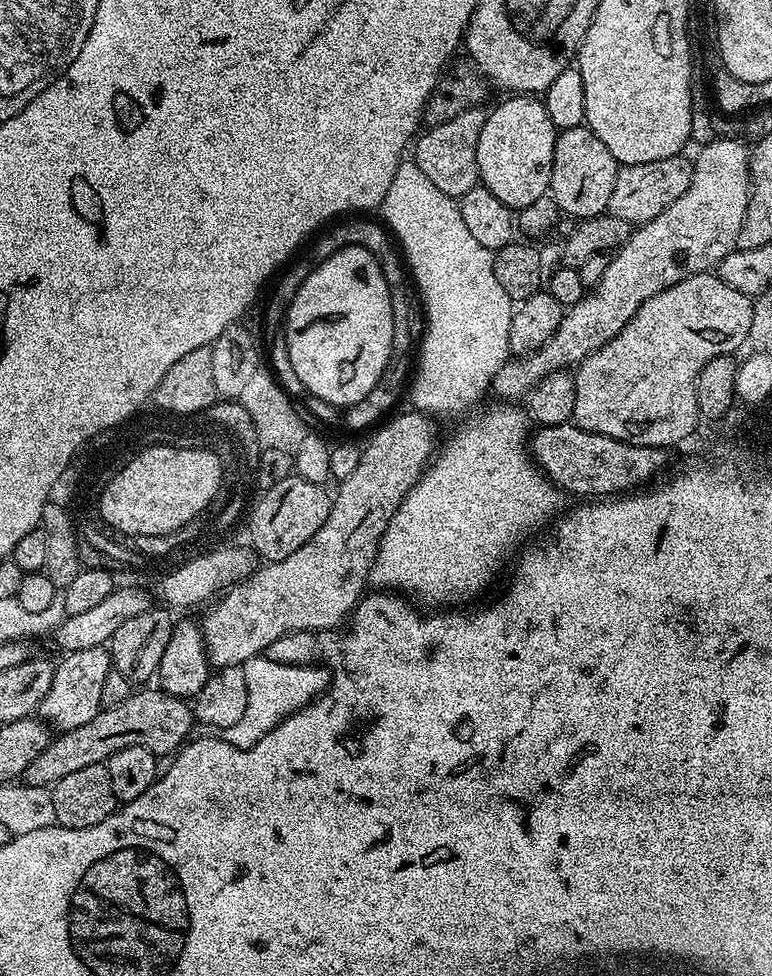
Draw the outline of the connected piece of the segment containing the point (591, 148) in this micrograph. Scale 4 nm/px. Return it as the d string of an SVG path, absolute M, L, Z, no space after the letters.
M586 126L566 128L557 135L552 159L552 186L550 195L556 207L565 217L575 217L577 221L589 220L595 216L603 216L608 212L610 194L614 190L614 178L617 170L616 159L610 150L606 150L606 142L598 138Z

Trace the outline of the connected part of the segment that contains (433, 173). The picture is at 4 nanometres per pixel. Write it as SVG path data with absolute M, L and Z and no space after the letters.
M483 107L462 110L462 114L450 118L450 122L433 124L419 133L414 144L415 162L422 174L426 174L426 178L430 178L430 182L434 182L438 190L442 190L442 194L459 198L481 183L478 138L482 134L482 126L487 117L488 112Z

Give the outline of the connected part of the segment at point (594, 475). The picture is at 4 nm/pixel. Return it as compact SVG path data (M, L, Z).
M569 422L537 427L530 436L530 455L561 493L588 496L584 498L608 498L613 494L631 493L644 486L639 484L654 479L663 470L669 453L662 448L606 438L606 434L587 432Z

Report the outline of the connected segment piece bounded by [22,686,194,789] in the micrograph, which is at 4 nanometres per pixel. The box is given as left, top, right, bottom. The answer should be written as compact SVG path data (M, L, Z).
M159 686L141 688L144 688L141 692L140 689L133 691L126 702L101 710L97 716L90 718L90 722L86 722L86 726L53 735L46 750L42 750L42 754L26 766L23 783L51 789L52 785L66 778L66 774L82 770L82 766L104 764L110 754L122 750L122 746L146 746L157 758L164 758L167 752L175 753L189 739L188 731L194 727L189 701L183 696L166 694Z

